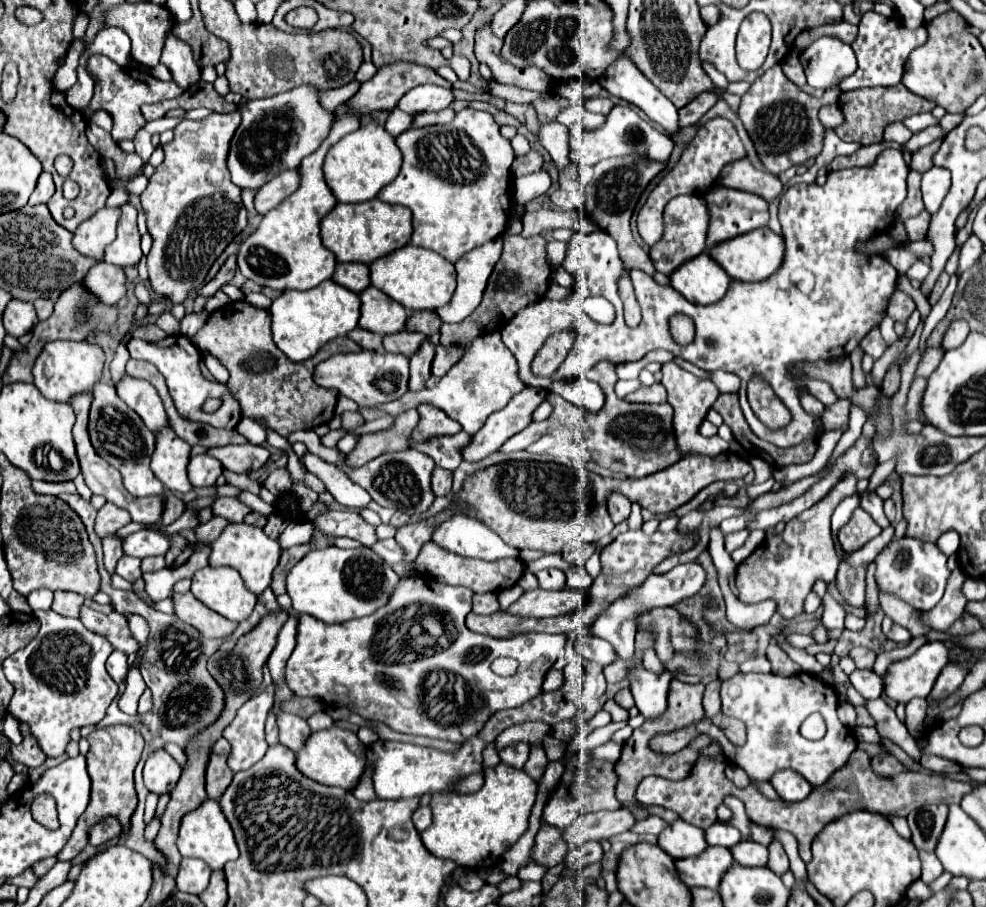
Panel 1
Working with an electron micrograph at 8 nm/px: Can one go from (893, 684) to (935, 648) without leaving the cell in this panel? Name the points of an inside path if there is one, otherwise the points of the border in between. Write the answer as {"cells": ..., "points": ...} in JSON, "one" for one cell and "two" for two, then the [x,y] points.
{"cells":"one","points":[[899,678]]}

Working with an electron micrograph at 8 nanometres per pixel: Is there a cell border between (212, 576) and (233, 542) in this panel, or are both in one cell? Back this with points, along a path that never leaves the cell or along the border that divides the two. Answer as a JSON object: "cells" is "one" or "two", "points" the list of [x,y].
{"cells":"two","points":[[209,564],[212,567],[228,566],[237,569],[244,580],[244,585],[257,596]]}

